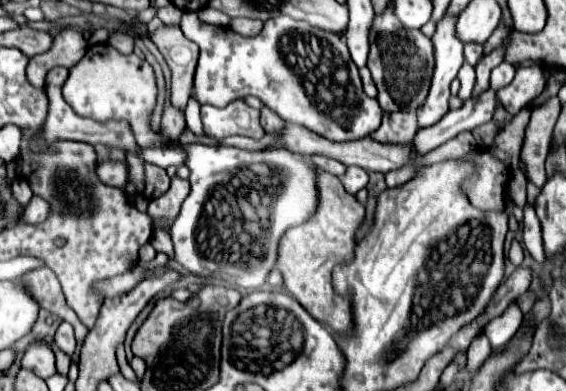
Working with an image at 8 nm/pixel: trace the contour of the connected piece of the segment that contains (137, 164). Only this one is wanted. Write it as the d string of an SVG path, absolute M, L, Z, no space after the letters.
M53 68L49 74L47 74L47 82L45 82L45 90L47 90L47 96L53 98L53 104L49 106L49 116L45 120L45 126L43 126L43 138L47 142L51 140L79 140L79 142L87 142L87 144L105 144L105 146L111 146L111 148L119 148L123 152L127 152L127 162L130 167L129 182L125 186L125 190L129 194L139 194L143 192L145 188L145 174L143 174L143 164L145 160L140 158L139 152L142 148L135 142L135 136L131 136L131 126L127 126L127 122L95 122L93 118L83 118L83 116L77 116L71 106L63 100L61 96L61 86L63 86L63 80L67 78L69 70L67 68Z

